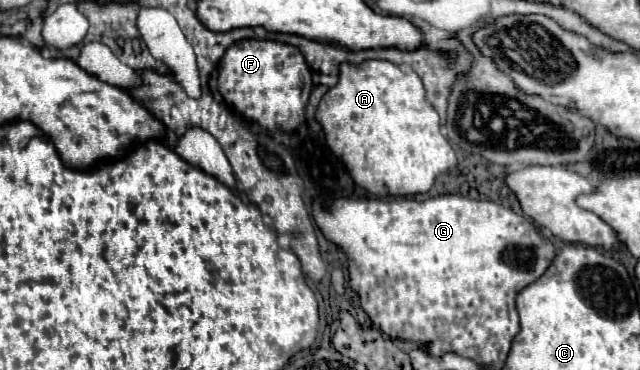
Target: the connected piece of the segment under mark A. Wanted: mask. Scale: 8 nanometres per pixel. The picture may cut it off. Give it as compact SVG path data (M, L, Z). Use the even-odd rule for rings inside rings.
M366 60L360 66L342 62L338 84L322 96L316 120L326 134L328 148L344 162L350 178L380 198L428 192L436 176L456 166L456 152L446 136L440 134L440 118L424 96L422 80L416 72L404 72L400 66L386 60Z

